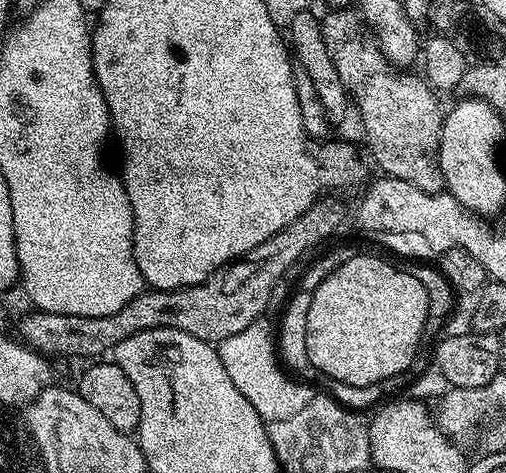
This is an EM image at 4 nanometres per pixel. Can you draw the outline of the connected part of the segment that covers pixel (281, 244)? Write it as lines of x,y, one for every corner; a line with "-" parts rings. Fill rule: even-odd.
319,197
313,202
292,224
288,224
276,236
264,240
264,244
256,244
242,258
229,262
227,266
221,266
212,276
208,276
200,284
185,286
180,290
156,290
153,288
143,289
142,293
135,296
120,312
112,312
112,316
68,316
67,314
50,314
47,310
35,309
34,314
26,314
18,322
17,337
31,350
38,351
43,356
56,354
60,358
90,358
86,360
98,360
109,355
120,344
120,340
128,340
136,332
144,332
152,328
176,328
180,332
188,332
188,336
196,336
196,340
204,340
211,344
217,344
228,340
243,328
248,328
256,319
266,313
268,298
272,288
282,278
291,273
290,269
305,256
309,250
314,250
325,238
330,238
338,230
342,222
342,206
334,198

